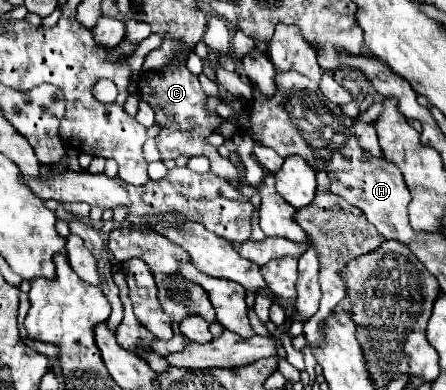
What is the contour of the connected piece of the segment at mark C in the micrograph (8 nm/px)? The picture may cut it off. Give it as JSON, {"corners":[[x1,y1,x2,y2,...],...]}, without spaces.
{"corners":[[185,62,171,66,165,64,159,70,153,72,143,72,143,76,139,78,139,96,143,102,147,102,153,112,155,112,155,122,161,126,159,136,155,138,155,144,161,152,161,158,179,158,179,156,207,156,211,162,211,170,225,180,239,180,239,172,235,168,235,164,231,164,231,160,221,158,217,148,205,144,205,136,213,134,223,122,227,122,227,118,221,118,219,114,207,110,205,106,205,92,201,90,199,78,195,74,191,74,185,66]]}

